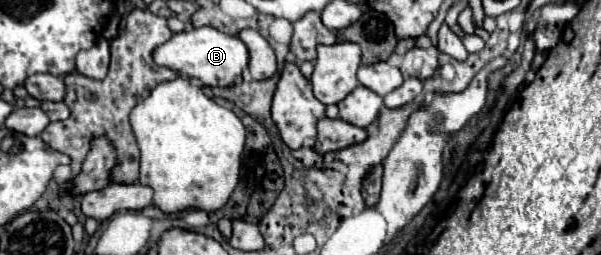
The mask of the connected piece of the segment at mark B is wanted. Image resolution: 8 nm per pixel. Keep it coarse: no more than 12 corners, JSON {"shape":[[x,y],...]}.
{"shape":[[210,26],[172,34],[158,66],[212,88],[234,86],[250,60],[240,38]]}

